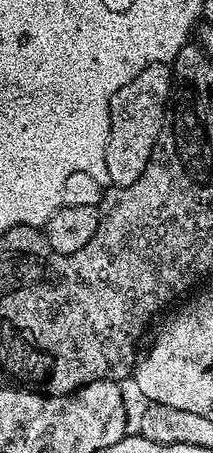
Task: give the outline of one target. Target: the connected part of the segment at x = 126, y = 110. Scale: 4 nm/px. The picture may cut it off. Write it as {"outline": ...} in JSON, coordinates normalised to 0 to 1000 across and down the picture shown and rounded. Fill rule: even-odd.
{"outline":[[[723,139],[662,152],[662,161],[643,161],[606,188],[568,188],[568,196],[531,205],[512,232],[512,311],[493,320],[493,373],[512,373],[512,397],[535,411],[624,408],[624,400],[681,382],[681,364],[700,364],[718,320],[737,320],[737,302],[756,294],[798,223],[803,152],[779,139]]]}

